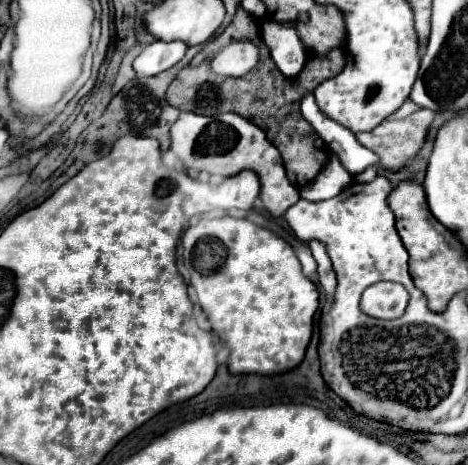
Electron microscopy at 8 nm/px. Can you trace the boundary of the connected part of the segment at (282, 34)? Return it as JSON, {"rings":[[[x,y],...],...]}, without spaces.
{"rings":[[[266,21],[262,25],[262,39],[278,69],[288,77],[295,77],[304,67],[307,55],[302,41],[296,35],[294,23]]]}

